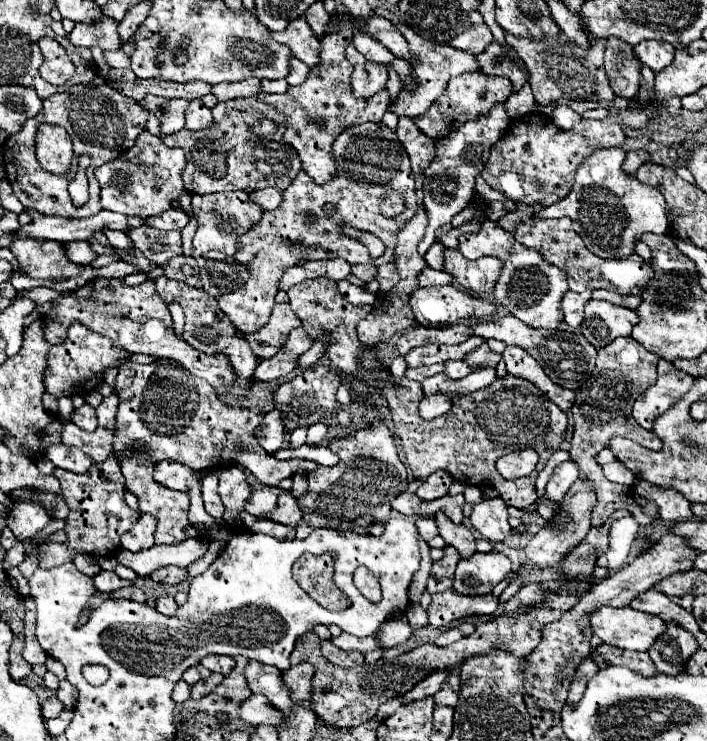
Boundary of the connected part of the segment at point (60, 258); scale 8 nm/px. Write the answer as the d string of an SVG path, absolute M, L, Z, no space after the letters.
M18 238L10 244L12 254L16 256L24 276L38 280L64 280L64 248L56 242L40 242L30 238Z

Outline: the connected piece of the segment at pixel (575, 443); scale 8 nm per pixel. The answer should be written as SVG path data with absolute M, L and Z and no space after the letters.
M616 338L612 344L598 350L596 368L594 368L590 380L580 390L576 390L576 400L570 408L572 418L574 418L574 436L572 436L570 458L580 468L584 478L590 480L592 486L596 488L596 504L592 508L594 526L602 526L608 520L608 516L612 512L616 512L618 508L628 508L634 516L638 516L638 520L642 520L646 524L650 524L652 520L658 518L658 510L656 510L656 506L652 506L652 502L644 502L644 498L640 498L628 486L610 482L604 476L602 466L596 462L598 452L602 448L608 448L610 440L616 436L630 436L630 440L646 442L646 448L650 448L650 450L662 448L662 440L656 436L656 432L654 430L644 432L640 428L640 424L632 418L632 402L640 394L644 394L644 390L648 390L658 378L658 374L656 374L658 360L660 360L660 356L646 350L638 340Z

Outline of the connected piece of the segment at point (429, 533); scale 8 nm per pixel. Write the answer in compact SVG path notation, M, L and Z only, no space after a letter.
M432 518L418 520L418 522L416 522L416 528L418 528L418 532L422 534L422 538L424 538L426 542L430 542L434 536L438 536L438 530L436 530L436 524L432 522Z

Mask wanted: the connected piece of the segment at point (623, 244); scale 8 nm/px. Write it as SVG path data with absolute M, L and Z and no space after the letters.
M596 148L578 166L572 192L560 202L536 212L536 218L572 218L572 228L580 234L588 250L600 258L628 258L634 252L634 240L644 232L668 232L666 202L656 186L640 182L634 174L622 170L624 148Z

